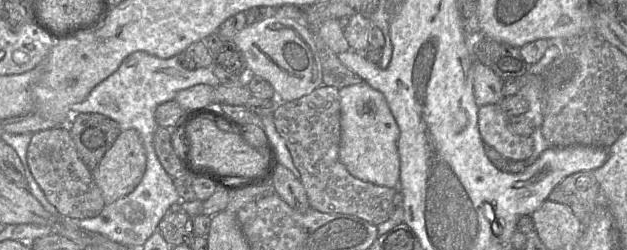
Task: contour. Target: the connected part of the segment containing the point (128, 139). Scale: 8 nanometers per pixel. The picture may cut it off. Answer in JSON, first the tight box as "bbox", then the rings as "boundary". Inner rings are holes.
{"bbox":[92,131,146,205],"boundary":[[[122,131],[92,171],[106,205],[130,194],[139,185],[146,163],[146,150],[139,132]]]}

